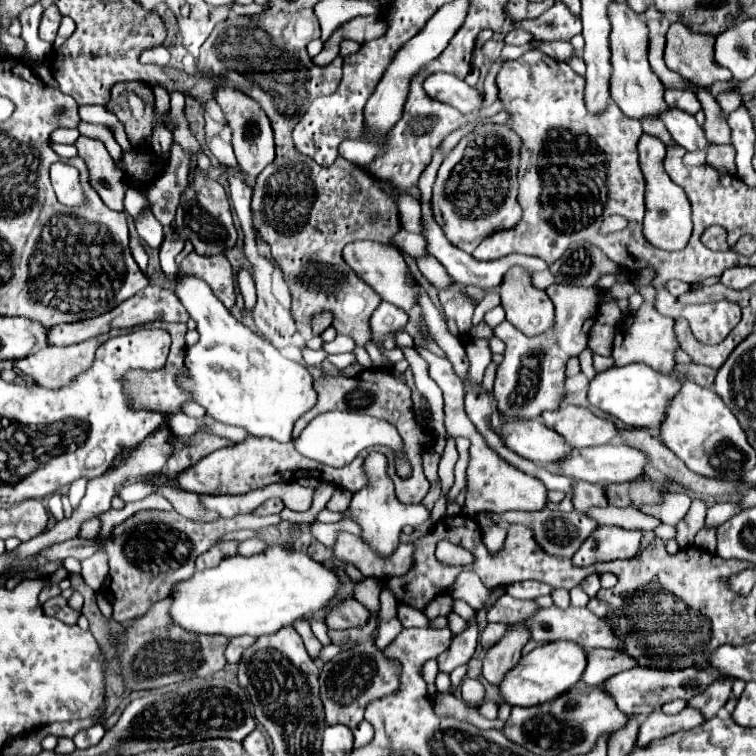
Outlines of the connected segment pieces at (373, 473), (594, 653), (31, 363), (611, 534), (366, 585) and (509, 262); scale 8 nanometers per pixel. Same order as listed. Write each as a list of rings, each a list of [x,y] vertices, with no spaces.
[[[372,450],[362,464],[366,472],[366,484],[362,490],[358,490],[352,496],[350,502],[350,518],[362,526],[364,530],[364,542],[370,544],[380,556],[388,556],[398,546],[398,534],[402,526],[420,526],[426,520],[432,520],[430,510],[424,504],[402,504],[396,500],[394,494],[394,482],[388,474],[388,460],[382,452]]]
[[[606,648],[586,650],[586,660],[588,660],[588,666],[580,680],[590,686],[598,686],[608,676],[614,676],[622,670],[636,666],[636,662],[628,654],[624,654],[620,650],[606,650]]]
[[[112,329],[110,332],[98,336],[98,338],[90,338],[86,342],[72,344],[72,346],[62,346],[62,348],[48,346],[48,348],[42,348],[42,352],[36,352],[32,356],[26,356],[26,358],[14,362],[14,366],[20,368],[22,374],[30,376],[38,386],[44,386],[44,388],[64,388],[66,384],[70,384],[70,380],[78,378],[86,368],[92,368],[94,352],[96,352],[98,346],[102,345],[109,338],[127,333],[130,330],[132,329]]]
[[[598,526],[588,540],[574,554],[572,564],[586,568],[598,562],[612,562],[618,558],[632,558],[640,548],[640,530],[622,530],[616,526]]]
[[[364,576],[360,582],[356,582],[356,588],[354,588],[354,596],[370,610],[370,612],[376,612],[378,610],[378,596],[380,596],[380,584],[376,578],[368,578]]]
[[[428,204],[422,206],[422,224],[426,224],[426,226],[424,226],[424,230],[426,230],[424,236],[426,236],[426,240],[428,240],[428,250],[430,250],[430,254],[432,254],[432,256],[446,268],[446,272],[448,272],[456,282],[460,282],[460,284],[478,286],[478,288],[482,288],[482,290],[488,290],[488,288],[498,286],[498,284],[502,282],[506,270],[508,270],[510,266],[514,266],[514,264],[524,266],[524,268],[528,268],[528,270],[532,270],[532,272],[538,272],[538,270],[544,270],[544,268],[546,268],[546,262],[544,262],[544,260],[532,258],[532,256],[522,256],[522,254],[510,254],[510,256],[504,256],[504,258],[492,260],[492,262],[474,260],[470,254],[462,252],[460,248],[456,248],[454,244],[450,244],[450,242],[446,240],[442,228],[440,228],[440,226],[436,224],[436,220],[432,218],[432,210],[430,210]]]

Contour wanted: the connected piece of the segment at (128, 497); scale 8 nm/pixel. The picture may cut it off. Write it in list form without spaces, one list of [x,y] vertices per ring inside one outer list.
[[[130,480],[130,484],[122,484],[122,490],[118,492],[118,498],[124,500],[124,502],[132,502],[132,500],[138,500],[138,498],[144,498],[148,494],[152,494],[154,488],[152,486],[146,486],[138,480]]]

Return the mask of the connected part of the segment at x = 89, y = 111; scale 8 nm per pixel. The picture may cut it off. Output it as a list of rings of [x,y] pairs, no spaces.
[[[80,106],[80,118],[90,124],[102,124],[114,128],[114,136],[124,150],[130,150],[130,142],[122,122],[106,106]]]

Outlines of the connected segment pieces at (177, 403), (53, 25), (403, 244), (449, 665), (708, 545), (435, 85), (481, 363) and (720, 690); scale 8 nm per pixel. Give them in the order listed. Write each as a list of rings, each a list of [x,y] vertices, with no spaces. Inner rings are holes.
[[[166,324],[166,328],[172,328],[172,330],[168,330],[172,334],[172,360],[166,360],[166,366],[160,370],[150,372],[138,369],[129,370],[124,377],[123,387],[124,392],[131,398],[132,409],[146,408],[152,412],[162,412],[162,416],[172,416],[176,412],[182,412],[184,402],[192,402],[192,400],[190,400],[190,392],[182,392],[182,388],[178,388],[178,376],[182,376],[182,372],[186,372],[186,366],[184,366],[186,324]]]
[[[54,4],[44,10],[42,22],[40,22],[40,38],[42,38],[42,40],[54,42],[56,30],[58,30],[58,26],[60,26],[60,18],[62,18],[62,14],[58,12],[58,8],[54,8]]]
[[[403,228],[392,238],[392,242],[397,248],[403,249],[416,259],[428,253],[425,238],[422,235],[410,233]]]
[[[472,620],[470,628],[454,636],[450,648],[438,656],[440,672],[452,672],[456,666],[468,664],[476,652],[476,644],[478,644],[478,628],[476,628],[476,622]]]
[[[706,526],[702,528],[698,534],[696,534],[696,542],[694,542],[698,548],[704,548],[706,552],[712,552],[714,554],[714,546],[716,546],[716,526]]]
[[[446,72],[430,74],[422,86],[432,100],[450,104],[458,108],[462,114],[474,112],[482,104],[482,94],[476,88],[468,86],[464,80],[456,78],[454,74],[446,74]]]
[[[470,339],[465,350],[470,359],[470,380],[480,382],[486,366],[492,362],[492,352],[487,339]]]
[[[722,674],[722,680],[714,680],[714,684],[706,688],[706,692],[690,698],[688,706],[698,708],[706,720],[716,716],[716,712],[726,704],[726,700],[732,694],[732,682],[734,682],[734,676]]]

